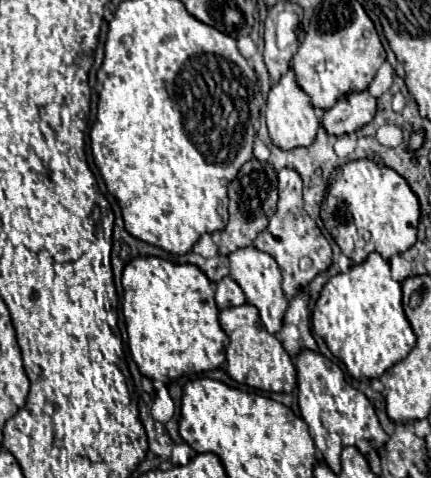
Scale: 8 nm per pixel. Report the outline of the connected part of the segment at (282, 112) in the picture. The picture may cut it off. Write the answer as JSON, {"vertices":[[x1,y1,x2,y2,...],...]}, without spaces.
{"vertices":[[288,68,288,72,278,80,278,84,274,84,270,88,268,108,266,108,266,124,268,124,272,142,276,146,282,146,284,150,308,146,310,142,314,142,314,134,316,134,320,122,314,114,314,106,310,102,310,96,298,86,292,68]]}

